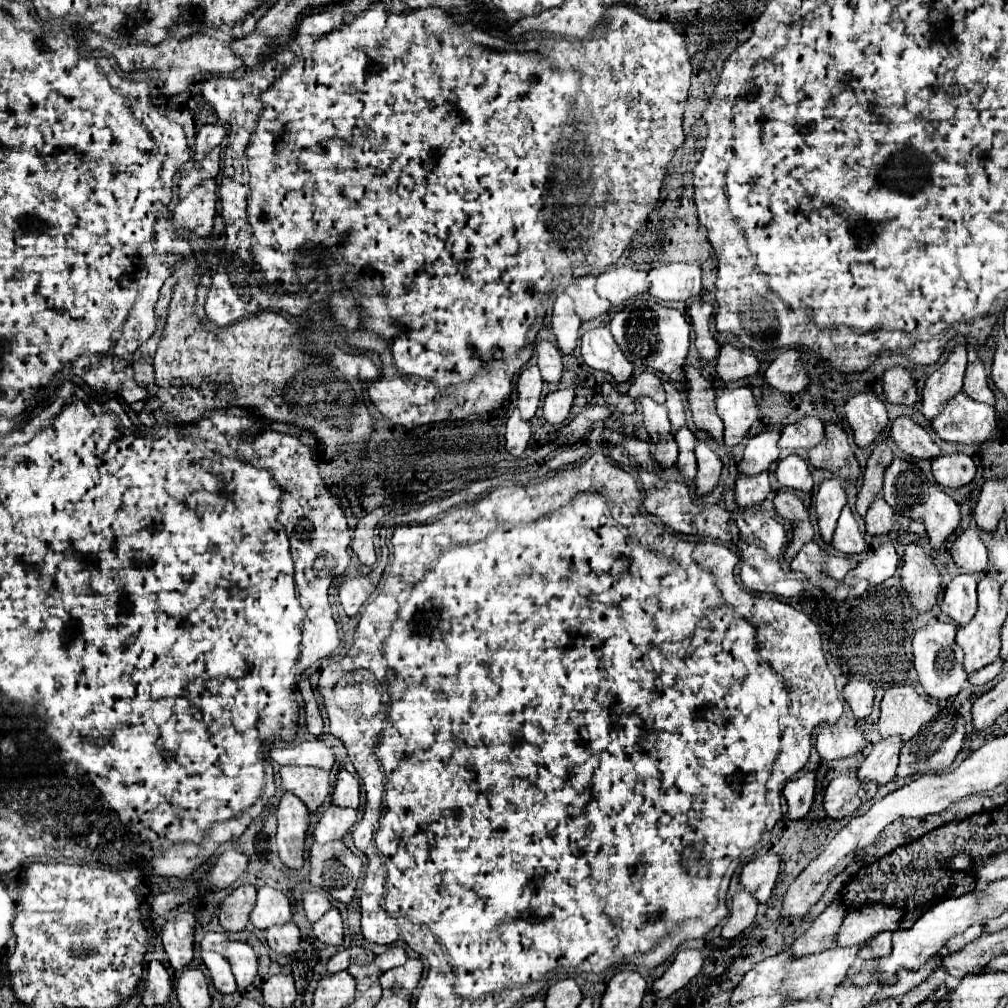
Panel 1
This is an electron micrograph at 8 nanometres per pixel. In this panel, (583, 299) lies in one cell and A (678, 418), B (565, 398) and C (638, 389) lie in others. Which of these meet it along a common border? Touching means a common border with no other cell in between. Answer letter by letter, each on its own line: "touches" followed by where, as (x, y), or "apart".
A: apart
B: apart
C: apart

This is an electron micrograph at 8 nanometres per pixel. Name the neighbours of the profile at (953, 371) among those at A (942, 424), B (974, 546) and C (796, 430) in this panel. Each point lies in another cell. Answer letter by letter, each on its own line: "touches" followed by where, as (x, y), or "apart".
A: touches (944, 406)
B: apart
C: apart

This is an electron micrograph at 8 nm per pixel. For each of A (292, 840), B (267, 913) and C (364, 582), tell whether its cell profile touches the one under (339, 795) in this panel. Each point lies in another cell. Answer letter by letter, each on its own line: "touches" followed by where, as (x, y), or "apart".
A: apart
B: apart
C: apart

